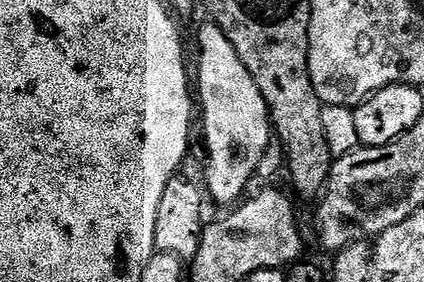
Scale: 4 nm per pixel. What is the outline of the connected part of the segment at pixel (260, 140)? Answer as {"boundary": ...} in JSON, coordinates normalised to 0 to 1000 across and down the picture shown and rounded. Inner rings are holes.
{"boundary":[[[481,78],[462,121],[469,184],[462,340],[469,394],[474,383],[479,404],[481,504],[491,539],[481,660],[498,706],[550,727],[575,695],[575,674],[604,624],[606,589],[646,465],[625,348],[552,184],[550,160],[507,78]]]}

